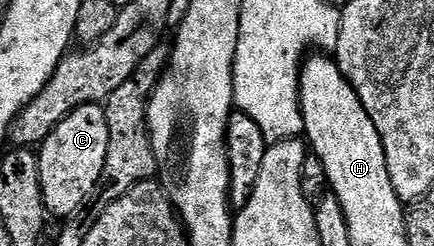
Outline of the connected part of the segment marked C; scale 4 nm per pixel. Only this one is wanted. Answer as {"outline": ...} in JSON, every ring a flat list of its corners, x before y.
{"outline":[[102,104,82,105,77,107,55,130,48,135,43,144,38,146,39,158,39,187,43,196,43,207,48,214,58,219,72,217,74,213,88,204,89,198,95,192,95,184,105,167,107,154,107,110]]}

